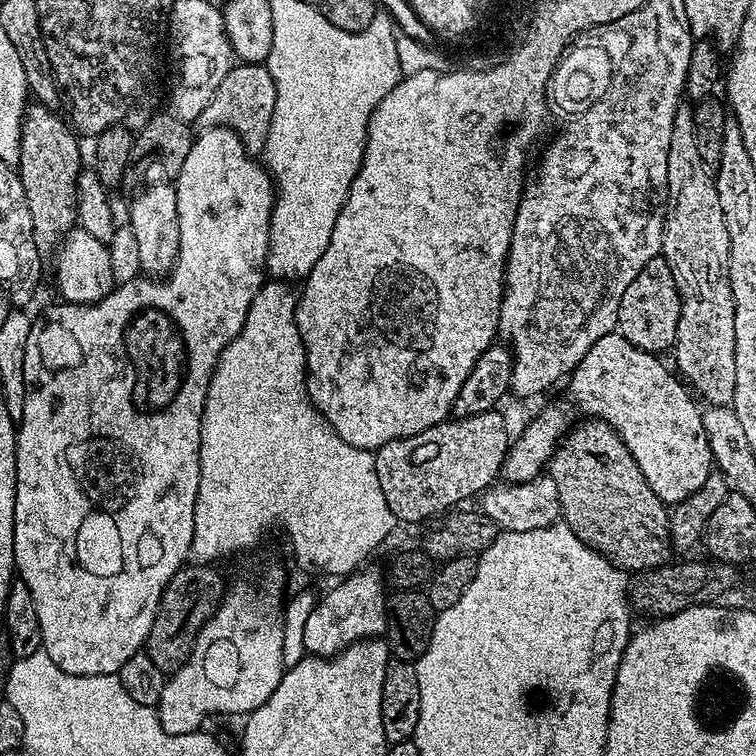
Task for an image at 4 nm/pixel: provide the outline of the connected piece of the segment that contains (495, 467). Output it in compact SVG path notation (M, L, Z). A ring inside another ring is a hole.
M493 410L486 414L474 414L470 418L462 418L461 420L449 418L443 420L440 424L435 424L426 430L422 430L418 434L407 436L406 438L398 438L397 440L391 440L390 442L383 444L381 448L375 449L374 455L376 458L379 485L382 486L382 493L385 494L386 503L396 516L397 521L404 522L404 520L409 520L410 523L416 524L419 520L428 520L431 516L438 515L439 512L439 516L447 513L449 510L463 505L465 503L463 500L468 500L471 496L473 496L473 498L479 497L487 490L487 488L493 487L493 485L497 483L498 477L501 475L504 467L504 459L508 457L509 447L510 436L508 440L508 424L504 421L504 416L500 413L500 410Z

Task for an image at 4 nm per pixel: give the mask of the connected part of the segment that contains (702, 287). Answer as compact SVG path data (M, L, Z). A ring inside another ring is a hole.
M688 102L681 103L676 111L674 131L670 133L670 154L666 157L668 202L664 210L662 255L674 274L680 295L675 367L701 401L708 400L704 402L712 406L728 406L734 398L734 298L728 265L730 234L726 234L726 218L722 218L713 169L698 155L693 111L693 105Z

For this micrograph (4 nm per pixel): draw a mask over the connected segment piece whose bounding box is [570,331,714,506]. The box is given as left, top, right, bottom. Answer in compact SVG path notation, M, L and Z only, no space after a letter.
M614 331L598 338L598 342L594 342L590 350L586 350L582 362L578 362L578 366L572 371L570 383L577 406L588 412L584 414L589 417L606 421L619 434L634 462L638 462L646 482L650 482L650 490L654 490L654 494L658 494L658 498L665 505L675 506L702 486L714 470L714 461L706 430L702 426L701 405L694 399L693 393L681 383L677 373L671 367L668 369L666 365L660 364L660 360L659 355L636 348L619 331Z

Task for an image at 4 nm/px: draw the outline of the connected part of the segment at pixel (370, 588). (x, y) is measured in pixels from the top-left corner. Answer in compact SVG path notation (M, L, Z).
M367 568L344 576L325 596L317 599L314 610L310 610L310 618L306 618L305 653L327 658L360 640L385 635L388 627L388 605L384 596L386 584L381 573L379 576L374 569Z

